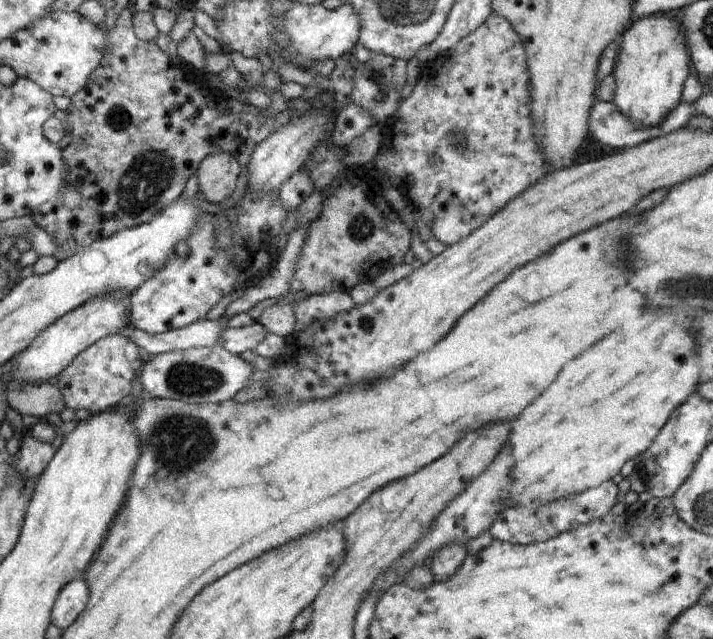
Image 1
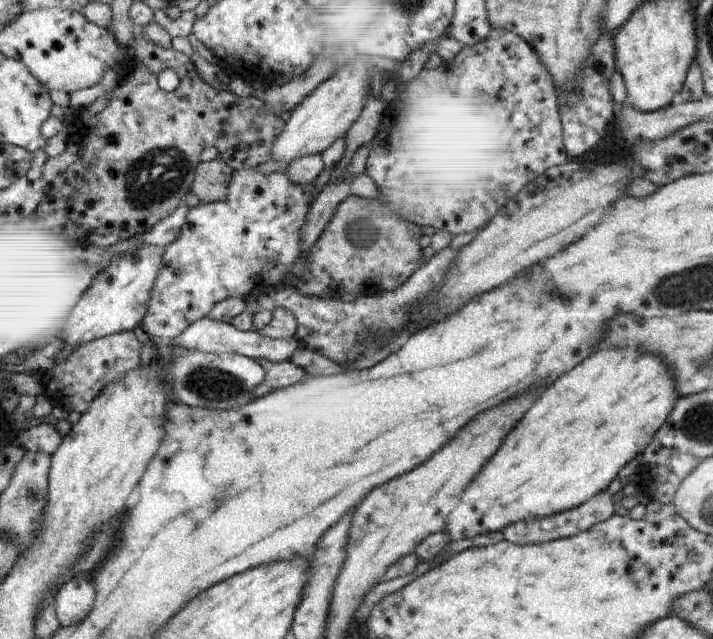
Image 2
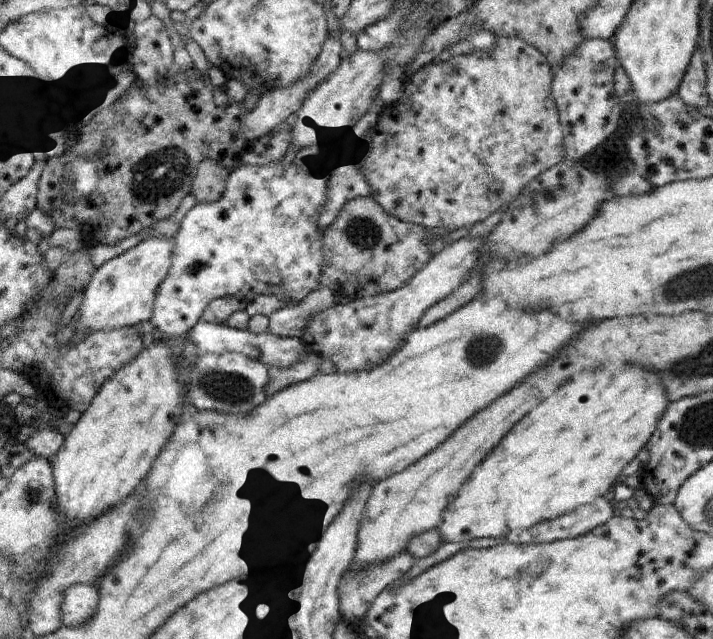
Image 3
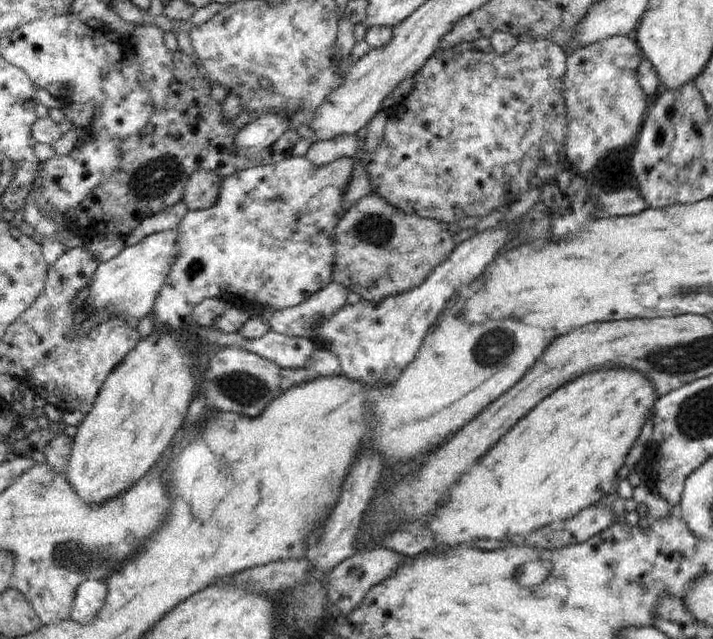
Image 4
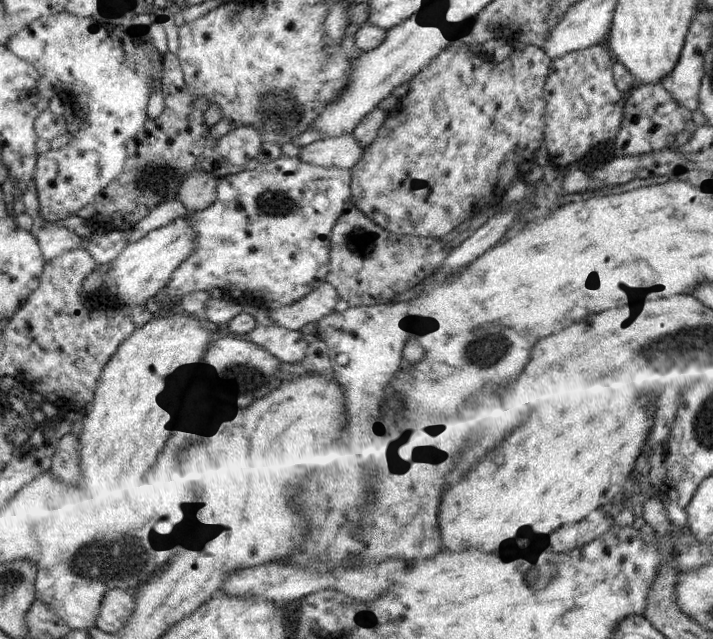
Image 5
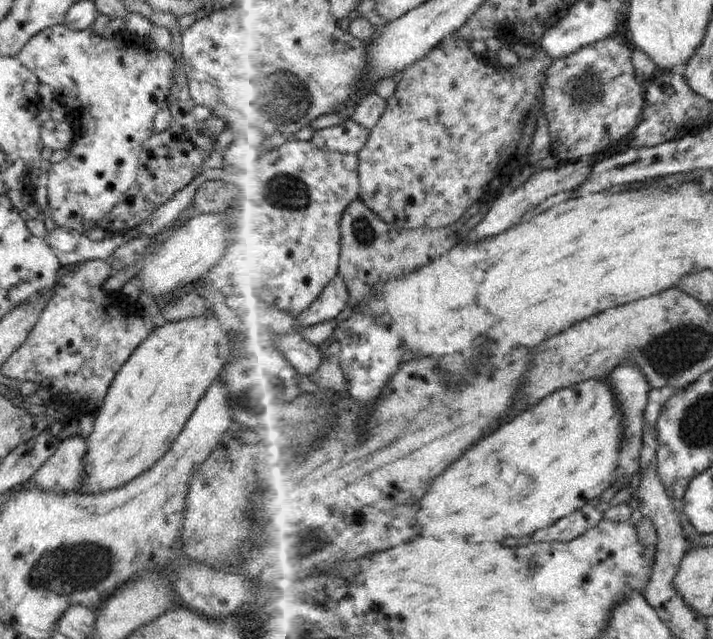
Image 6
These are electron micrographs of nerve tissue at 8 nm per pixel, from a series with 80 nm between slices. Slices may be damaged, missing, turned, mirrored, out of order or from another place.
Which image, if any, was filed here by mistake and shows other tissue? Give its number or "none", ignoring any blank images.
none

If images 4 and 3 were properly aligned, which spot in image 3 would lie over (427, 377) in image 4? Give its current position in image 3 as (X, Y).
(416, 377)

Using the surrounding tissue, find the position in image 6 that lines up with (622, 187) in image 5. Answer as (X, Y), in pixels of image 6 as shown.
(633, 182)

